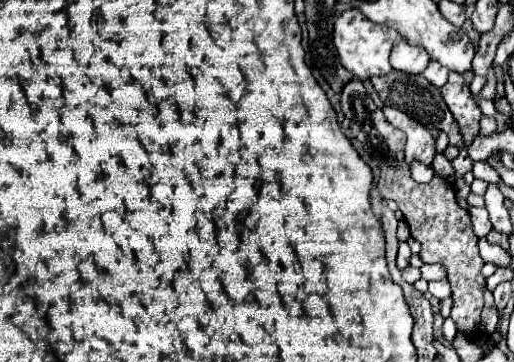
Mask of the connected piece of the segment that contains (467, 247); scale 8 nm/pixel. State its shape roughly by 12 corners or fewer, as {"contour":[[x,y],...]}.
{"contour":[[353,79],[341,111],[381,169],[423,263],[441,263],[461,331],[481,321],[483,259],[447,179],[417,183],[405,135]]}

